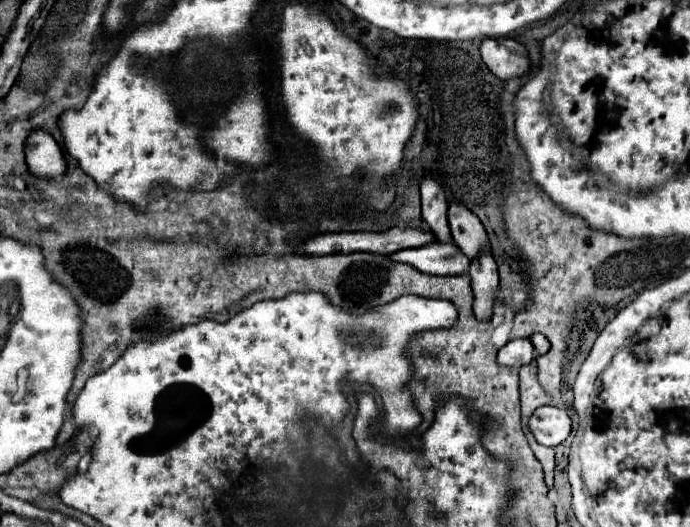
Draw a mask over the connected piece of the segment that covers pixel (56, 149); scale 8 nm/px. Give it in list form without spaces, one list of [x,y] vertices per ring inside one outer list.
[[[35,129],[25,141],[25,159],[29,173],[35,177],[61,177],[67,169],[67,159],[59,143],[53,139],[51,133],[43,129]]]

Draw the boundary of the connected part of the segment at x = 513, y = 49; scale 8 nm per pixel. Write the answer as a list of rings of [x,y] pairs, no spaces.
[[[503,37],[503,39],[483,39],[481,43],[483,63],[491,69],[499,79],[523,77],[529,73],[531,61],[523,43]]]

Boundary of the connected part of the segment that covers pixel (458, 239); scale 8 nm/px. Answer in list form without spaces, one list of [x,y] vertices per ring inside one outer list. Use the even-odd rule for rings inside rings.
[[[457,201],[449,205],[449,225],[451,225],[455,245],[471,261],[477,259],[481,253],[491,251],[489,239],[487,239],[487,233],[481,221],[477,221],[477,217]]]

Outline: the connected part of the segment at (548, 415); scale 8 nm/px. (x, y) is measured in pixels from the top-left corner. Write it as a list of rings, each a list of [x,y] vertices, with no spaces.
[[[547,405],[547,407],[539,407],[533,413],[533,417],[529,421],[529,429],[541,445],[557,447],[571,433],[571,419],[565,409]]]

